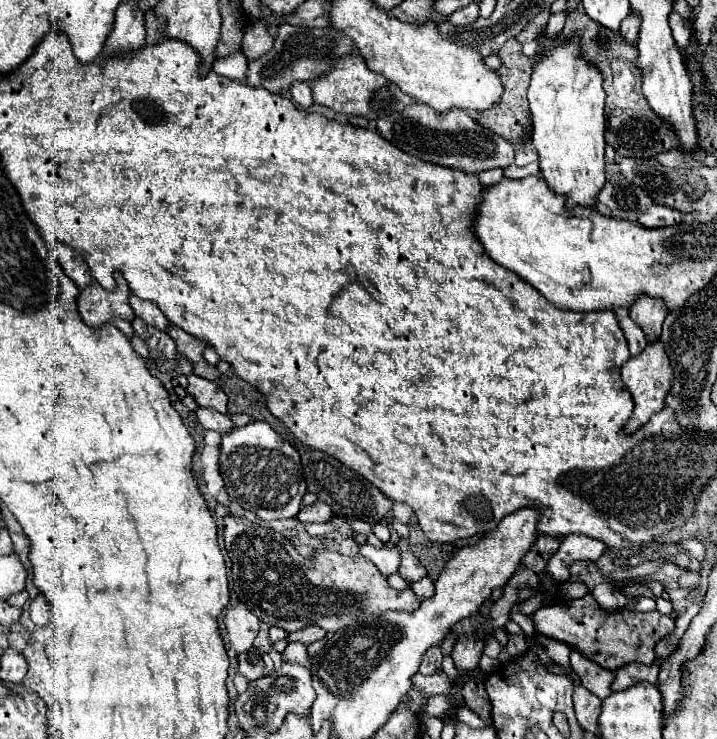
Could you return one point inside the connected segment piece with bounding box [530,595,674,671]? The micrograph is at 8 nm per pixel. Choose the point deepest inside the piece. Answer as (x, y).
(609, 639)

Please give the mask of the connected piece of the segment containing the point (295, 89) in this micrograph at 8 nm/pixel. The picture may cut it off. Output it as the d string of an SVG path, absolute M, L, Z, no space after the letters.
M296 81L292 83L290 87L290 95L292 95L292 101L302 105L302 107L310 107L312 105L312 93L310 93L310 85L304 83L304 81Z

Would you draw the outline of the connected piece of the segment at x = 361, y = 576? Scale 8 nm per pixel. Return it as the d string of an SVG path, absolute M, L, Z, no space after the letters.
M228 515L224 519L224 547L232 561L232 589L238 599L264 623L288 633L312 625L338 633L348 625L356 625L356 621L364 621L368 615L384 611L410 613L420 605L412 589L398 591L390 587L366 557L348 559L334 551L318 549L314 559L304 559L282 533L240 517Z

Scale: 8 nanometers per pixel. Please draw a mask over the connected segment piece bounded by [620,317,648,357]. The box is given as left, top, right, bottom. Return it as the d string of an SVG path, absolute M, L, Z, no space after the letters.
M624 317L624 319L620 321L620 327L622 327L622 331L624 331L624 335L626 335L626 341L628 341L628 345L630 345L630 355L632 355L632 357L638 357L638 355L646 349L646 345L648 345L642 329L640 329L630 317Z

